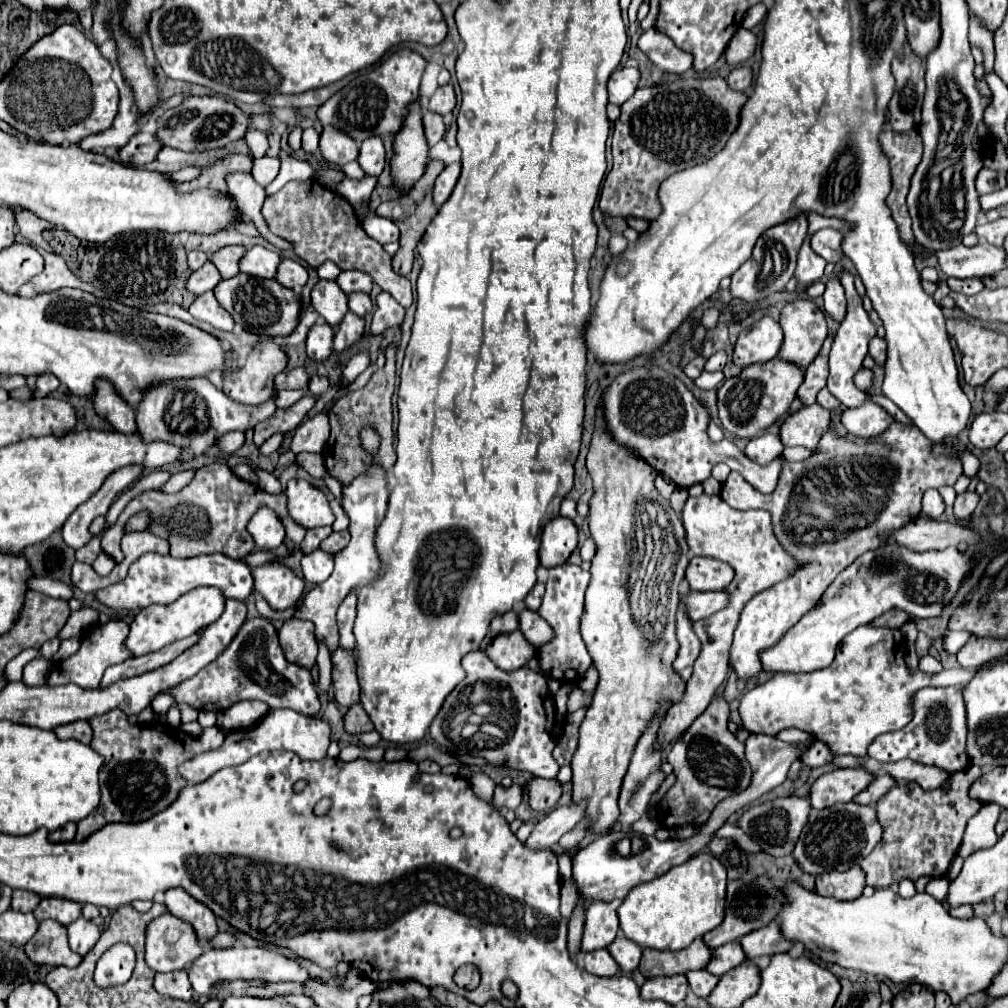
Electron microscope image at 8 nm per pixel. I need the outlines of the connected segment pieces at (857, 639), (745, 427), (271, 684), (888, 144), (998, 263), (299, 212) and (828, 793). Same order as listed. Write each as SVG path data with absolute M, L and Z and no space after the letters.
M861 626L855 628L845 640L841 640L841 648L837 648L837 656L831 666L821 668L817 672L777 672L765 684L749 690L739 706L739 714L743 726L753 734L767 734L777 736L785 728L797 728L819 742L827 744L833 756L853 754L853 756L867 756L869 744L885 732L893 732L909 724L913 714L909 714L909 700L913 700L913 692L919 692L927 686L965 685L973 678L976 668L944 669L939 674L923 674L911 672L905 662L903 644L899 644L897 630L891 628L875 628L875 626Z
M781 358L743 368L739 376L727 378L717 390L717 410L723 428L737 438L755 438L757 434L763 434L789 410L801 380L803 370Z
M265 618L247 620L227 650L193 678L165 690L177 704L187 704L195 710L221 712L239 700L261 700L271 708L291 708L305 716L319 712L319 694L309 670L285 660L277 640L275 626Z
M885 128L879 136L879 142L889 158L893 180L893 190L887 196L887 206L897 224L901 240L911 246L913 232L911 232L911 218L907 212L905 196L909 190L909 180L921 160L921 138L917 130L907 134L897 134Z
M979 242L973 248L959 244L949 250L939 250L937 260L945 276L955 278L987 276L1005 268L1005 250L995 248L987 242Z
M315 180L289 182L279 192L267 196L263 204L263 216L269 224L269 230L291 242L293 252L311 268L319 268L323 262L331 260L341 270L361 270L369 274L373 282L381 286L381 290L389 292L403 308L411 306L413 294L409 278L397 276L391 270L391 256L381 248L379 242L365 236L353 206L343 196L327 190Z
M835 768L819 776L811 786L811 806L823 810L837 802L851 802L861 790L873 782L875 774L865 768Z

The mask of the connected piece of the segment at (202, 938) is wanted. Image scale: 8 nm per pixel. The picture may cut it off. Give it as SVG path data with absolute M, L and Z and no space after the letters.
M171 888L165 892L165 906L169 908L171 914L177 918L189 922L193 930L197 932L199 942L209 942L217 934L217 924L215 924L215 914L195 898L191 898L185 890L181 888Z

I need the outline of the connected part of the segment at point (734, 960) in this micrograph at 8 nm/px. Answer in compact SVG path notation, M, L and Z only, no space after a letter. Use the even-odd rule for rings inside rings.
M737 942L723 944L721 948L713 950L713 958L711 958L711 962L707 964L705 970L711 972L711 974L717 974L717 976L723 976L731 968L739 966L743 960L745 960L745 952L741 950L741 946Z

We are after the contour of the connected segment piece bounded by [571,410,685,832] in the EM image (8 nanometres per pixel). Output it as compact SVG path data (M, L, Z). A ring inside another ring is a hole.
M601 410L597 414L595 434L593 434L589 454L587 454L587 470L589 470L589 476L593 480L593 490L595 490L595 494L589 502L589 506L591 506L591 510L589 510L589 532L597 544L597 554L593 558L591 582L589 582L589 588L585 594L585 612L581 616L581 634L583 634L583 640L587 644L589 656L593 658L593 664L599 670L599 684L593 692L591 706L585 714L581 728L579 728L579 744L577 744L577 750L571 758L571 768L573 768L573 780L571 782L573 782L573 802L579 802L579 800L589 802L585 816L591 818L591 832L607 832L607 828L611 828L619 816L617 796L619 796L621 780L623 780L625 770L629 768L629 760L633 756L633 746L637 746L641 732L649 726L649 720L653 720L653 716L661 708L661 700L677 702L683 694L685 682L681 680L681 676L677 676L677 672L673 672L673 660L677 658L677 648L679 648L675 633L676 612L679 602L669 604L667 626L661 634L661 640L655 646L651 646L643 638L639 626L633 622L633 616L629 610L629 596L627 596L629 564L631 564L633 536L635 536L633 520L635 520L639 498L643 494L657 494L655 486L653 486L657 472L647 462L633 456L625 446L619 446L611 440L611 436L605 430L605 422L601 420Z

